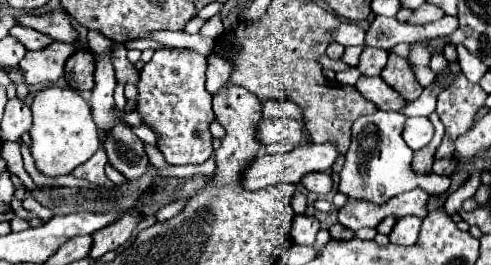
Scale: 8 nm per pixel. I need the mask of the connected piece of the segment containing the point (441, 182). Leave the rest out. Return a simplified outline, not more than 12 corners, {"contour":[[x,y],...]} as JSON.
{"contour":[[376,111],[352,127],[338,189],[384,203],[450,177],[416,175],[406,115]]}

